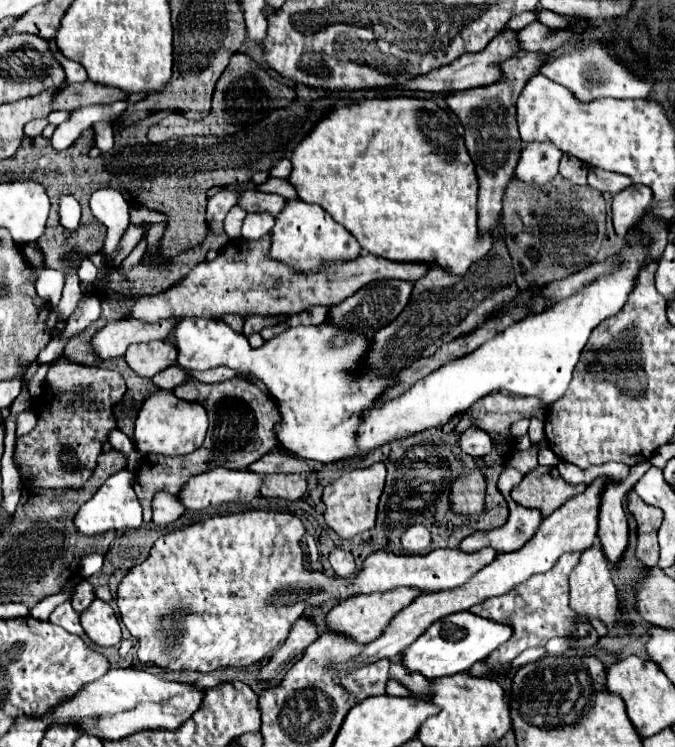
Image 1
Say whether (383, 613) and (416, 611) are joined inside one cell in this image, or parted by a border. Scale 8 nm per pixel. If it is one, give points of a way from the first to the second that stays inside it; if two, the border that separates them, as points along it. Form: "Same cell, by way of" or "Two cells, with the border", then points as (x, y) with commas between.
Two cells, with the border (366, 645), (380, 638), (385, 628), (391, 623), (391, 620), (399, 612), (402, 612), (403, 608), (407, 608), (415, 598), (424, 593)

